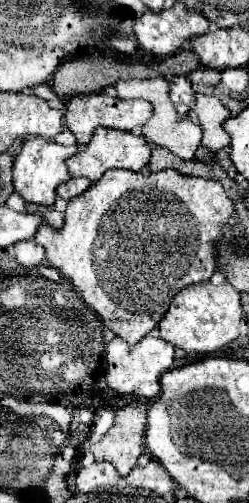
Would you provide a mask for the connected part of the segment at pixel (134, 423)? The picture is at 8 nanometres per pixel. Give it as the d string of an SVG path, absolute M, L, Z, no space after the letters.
M132 402L116 410L116 420L104 438L91 447L98 462L116 466L120 476L126 476L144 454L146 436L146 404Z

